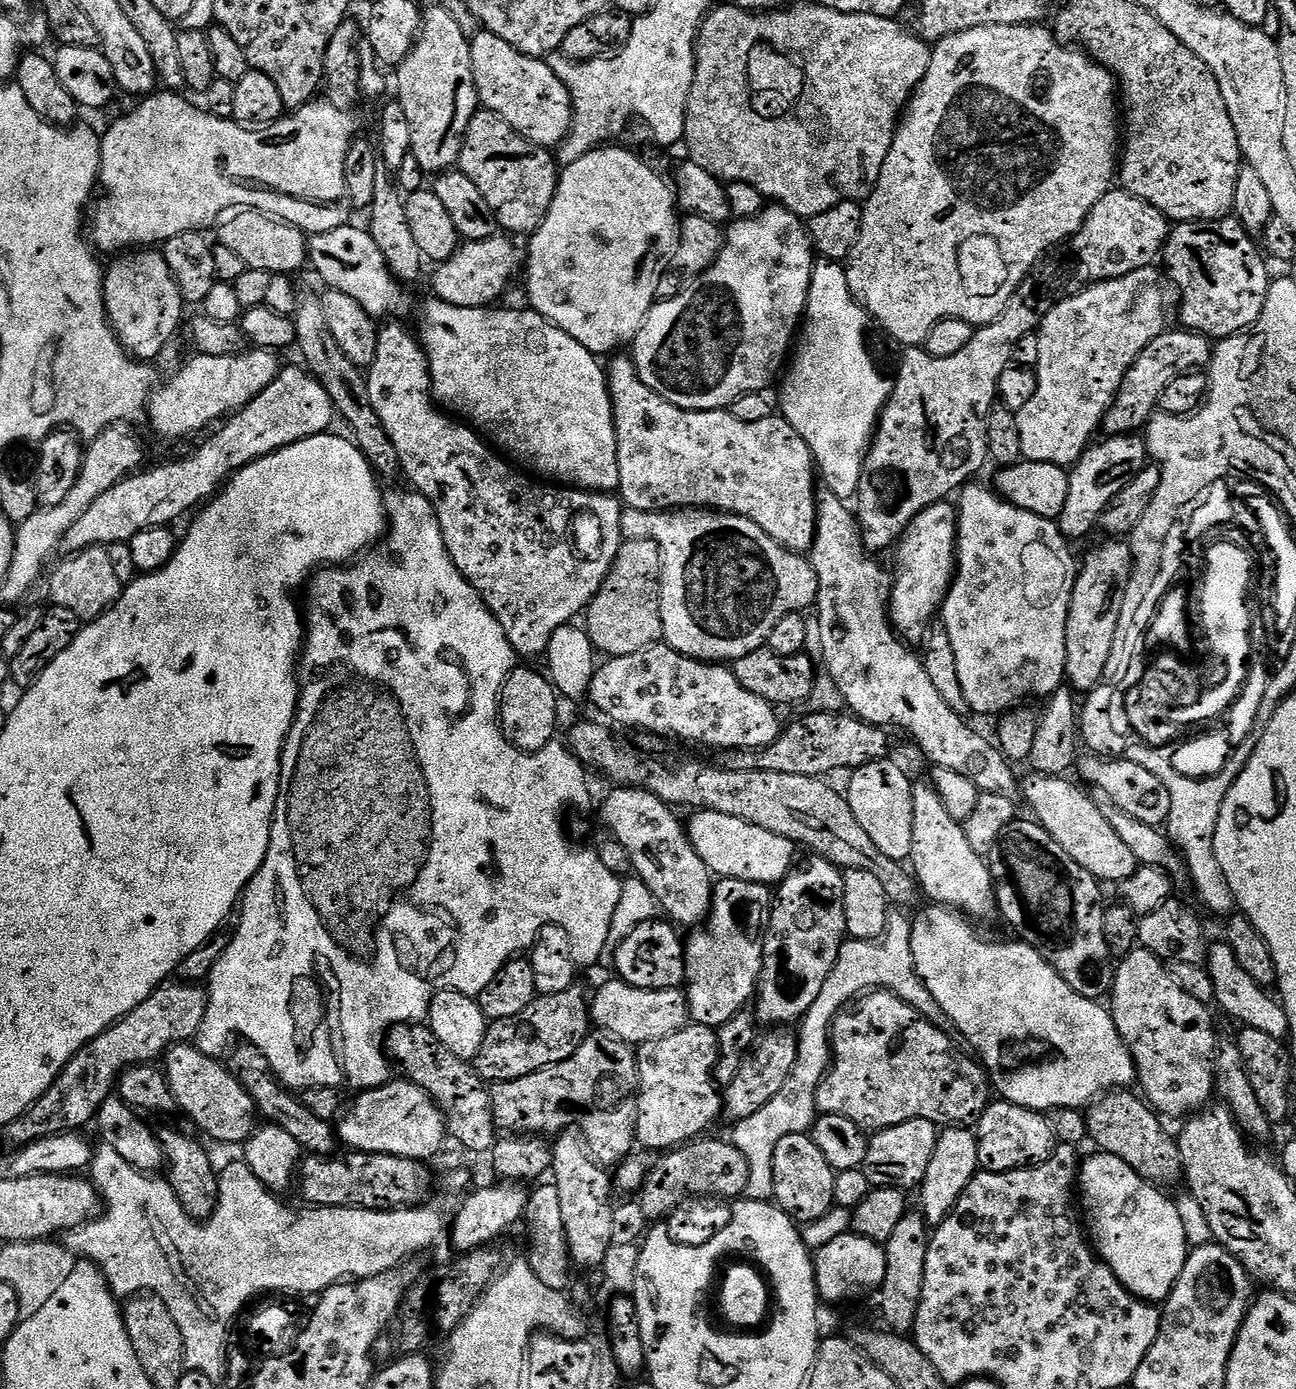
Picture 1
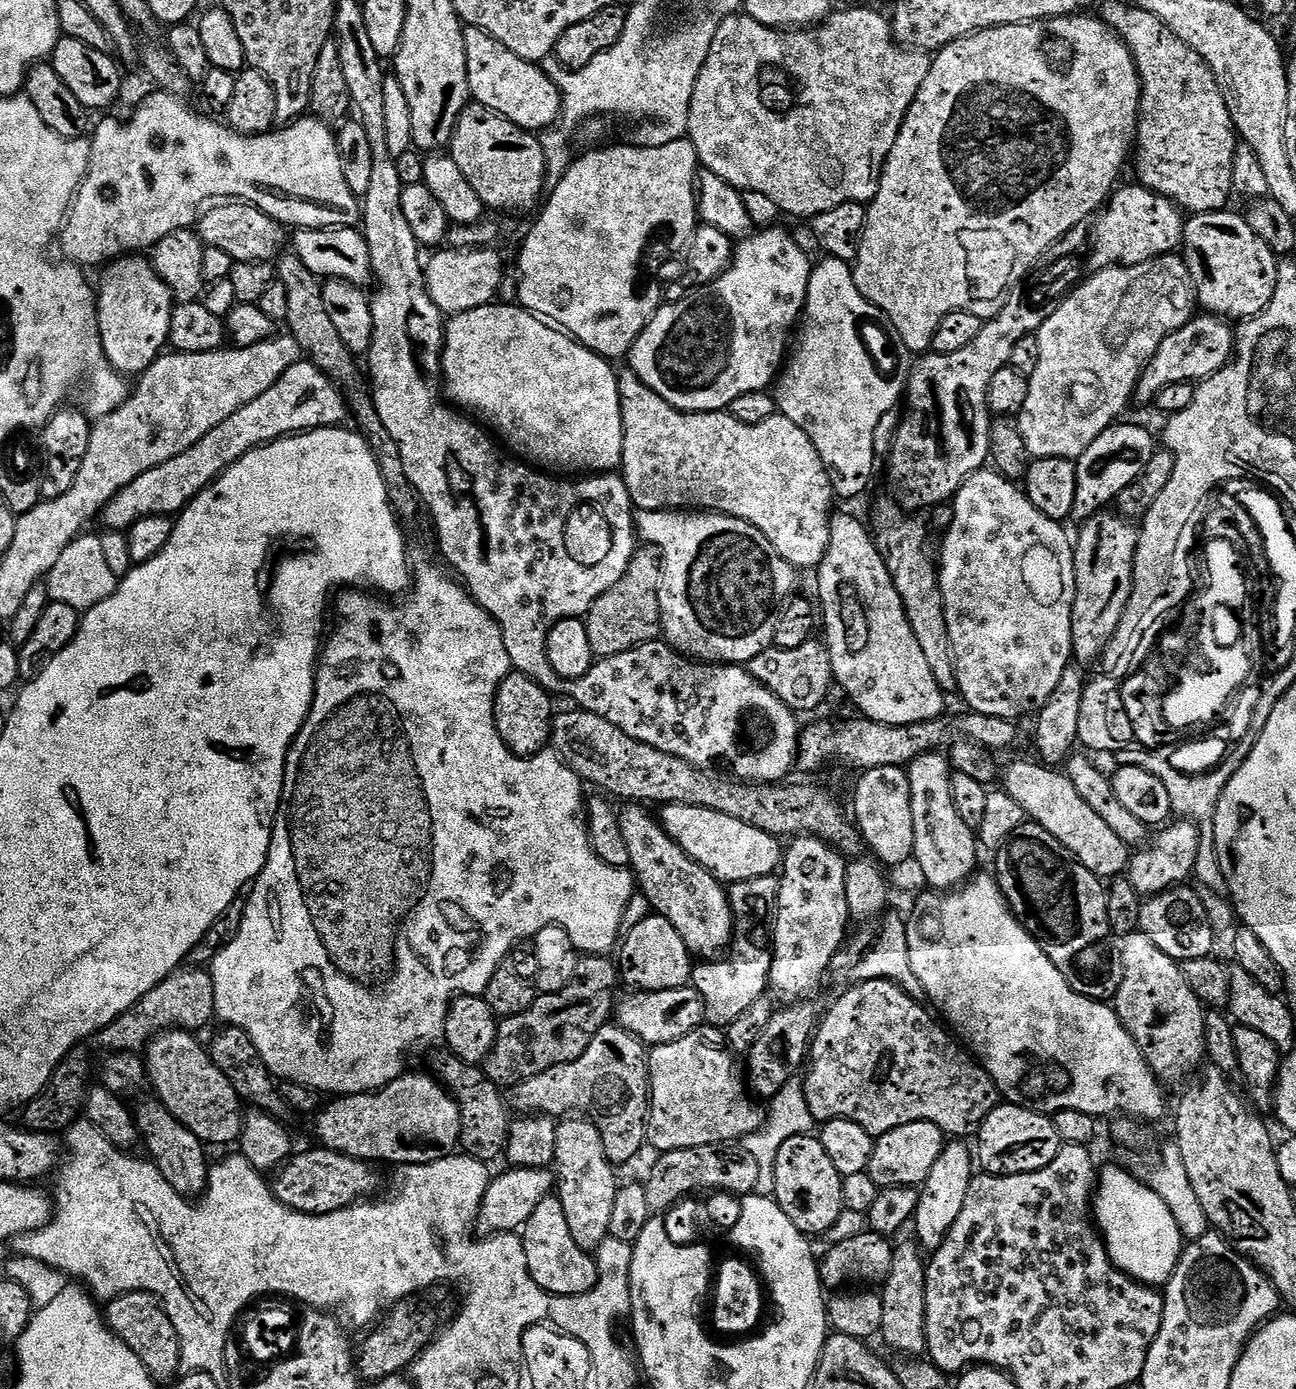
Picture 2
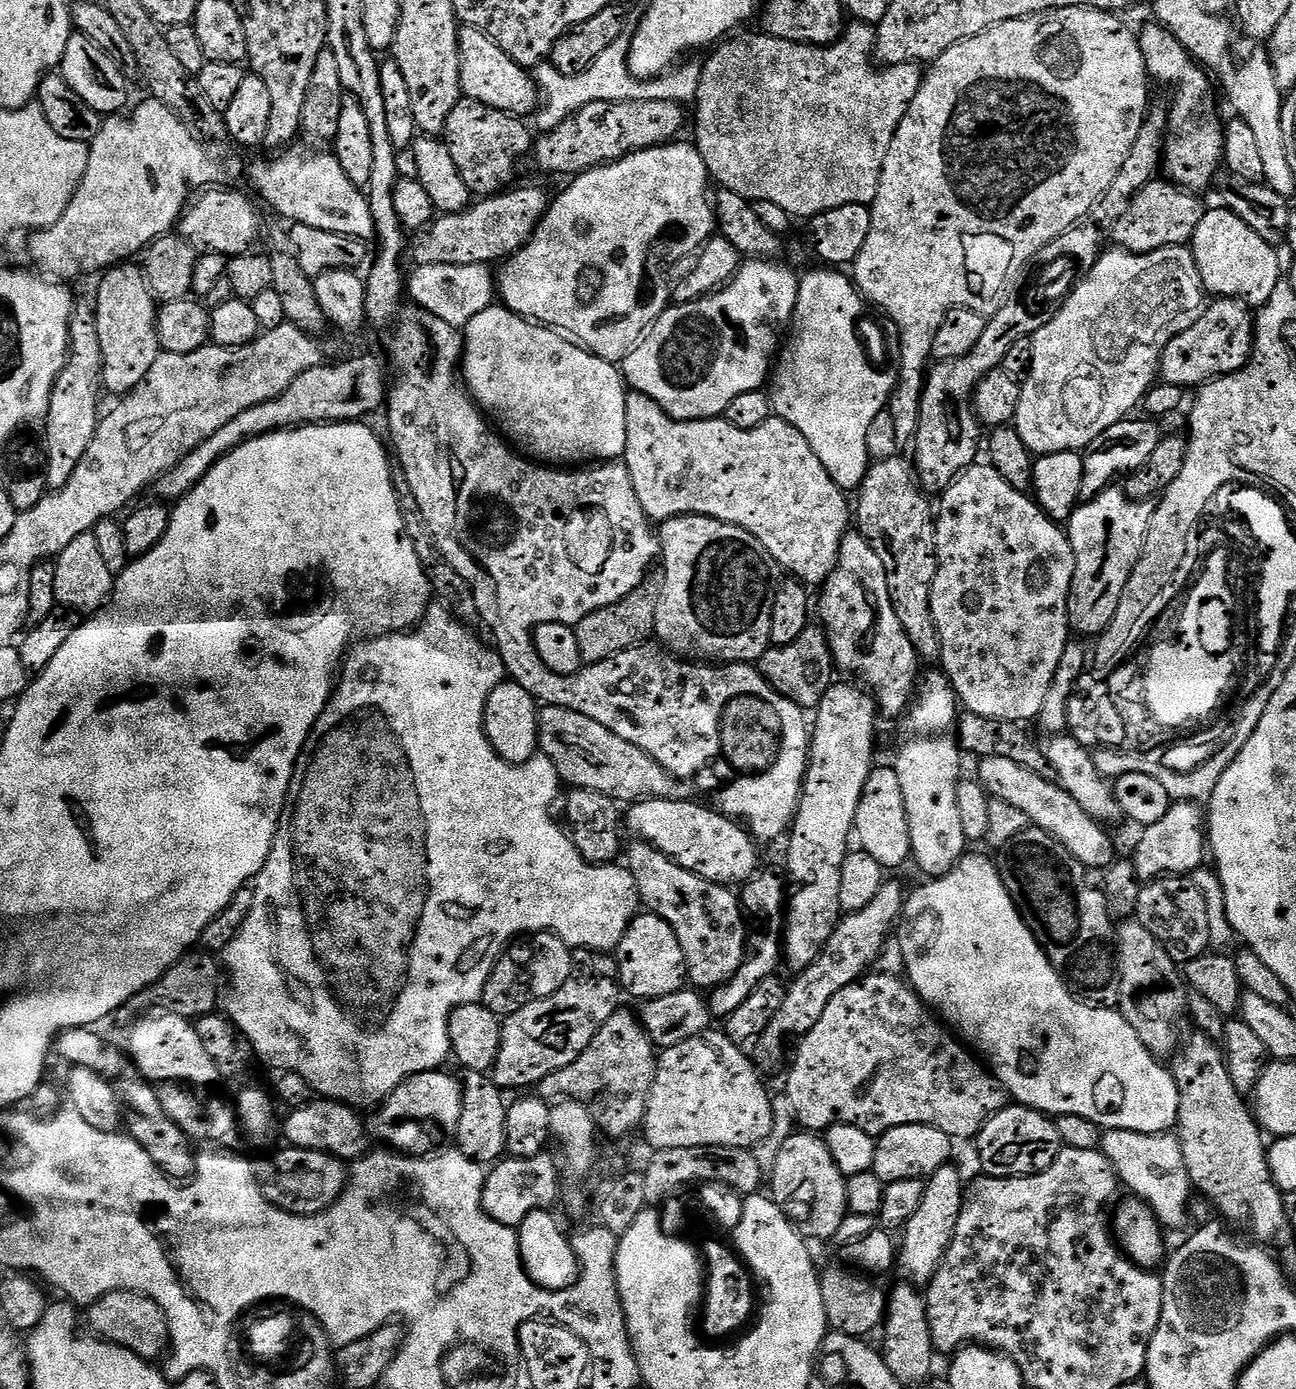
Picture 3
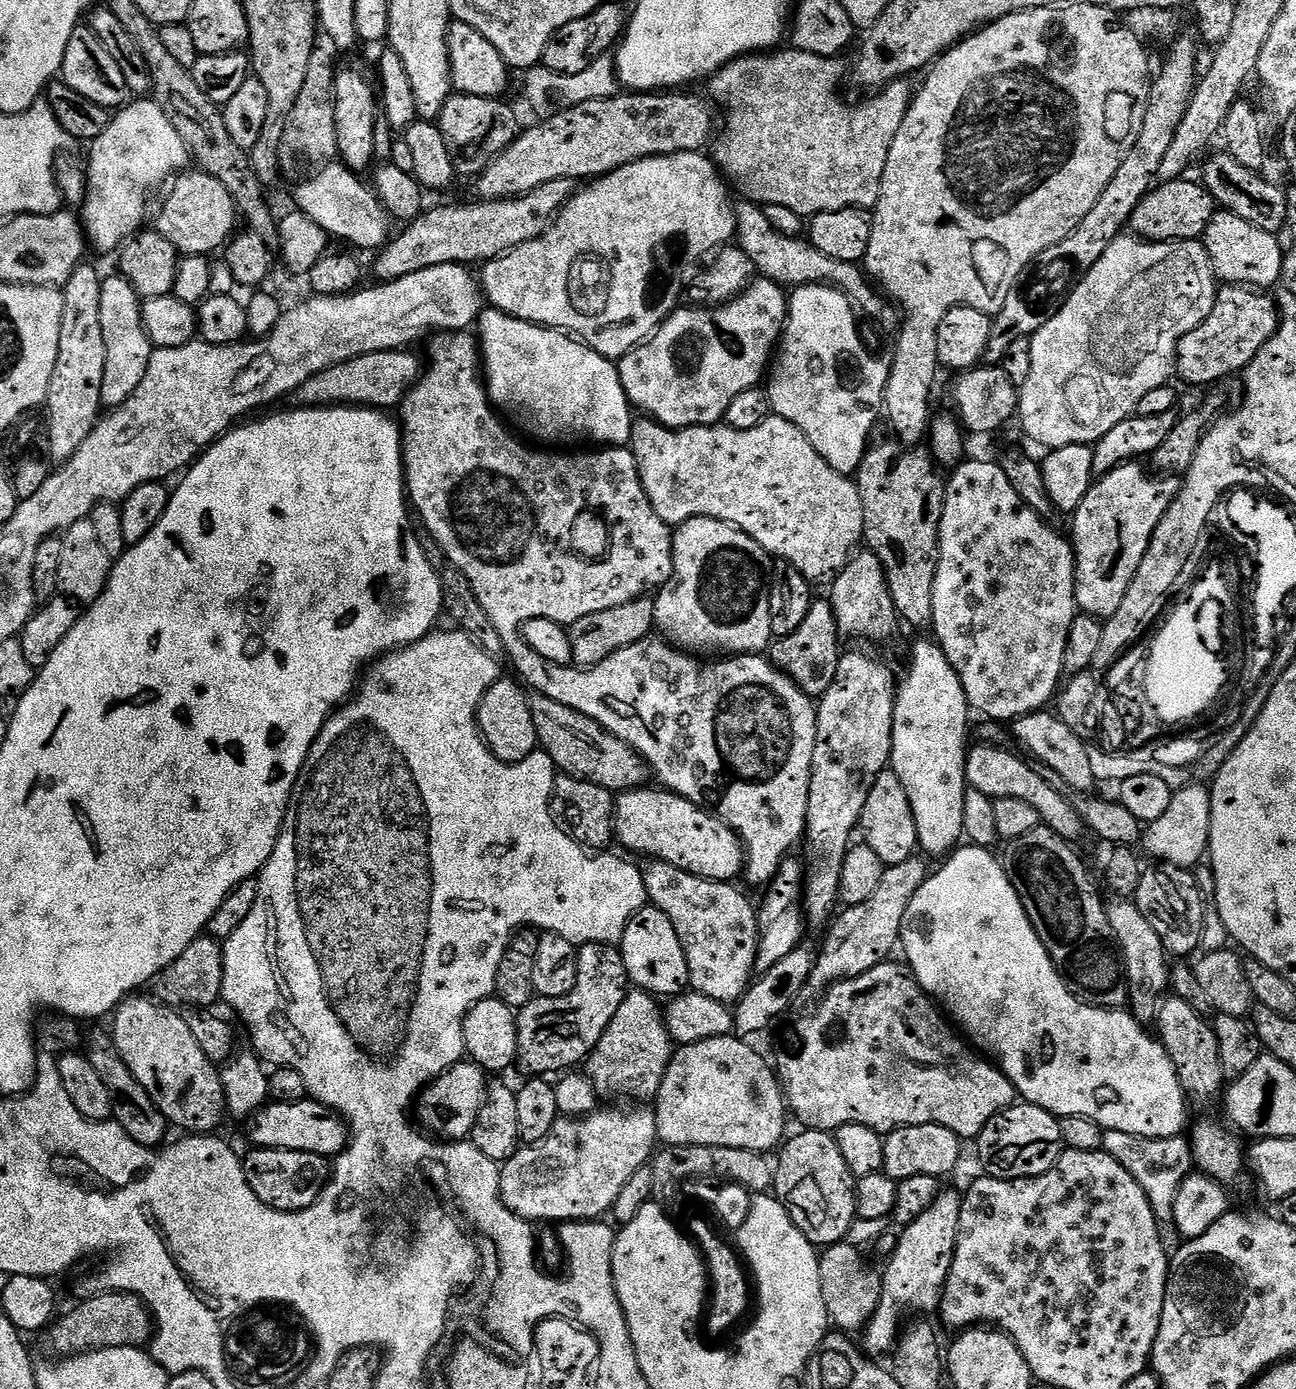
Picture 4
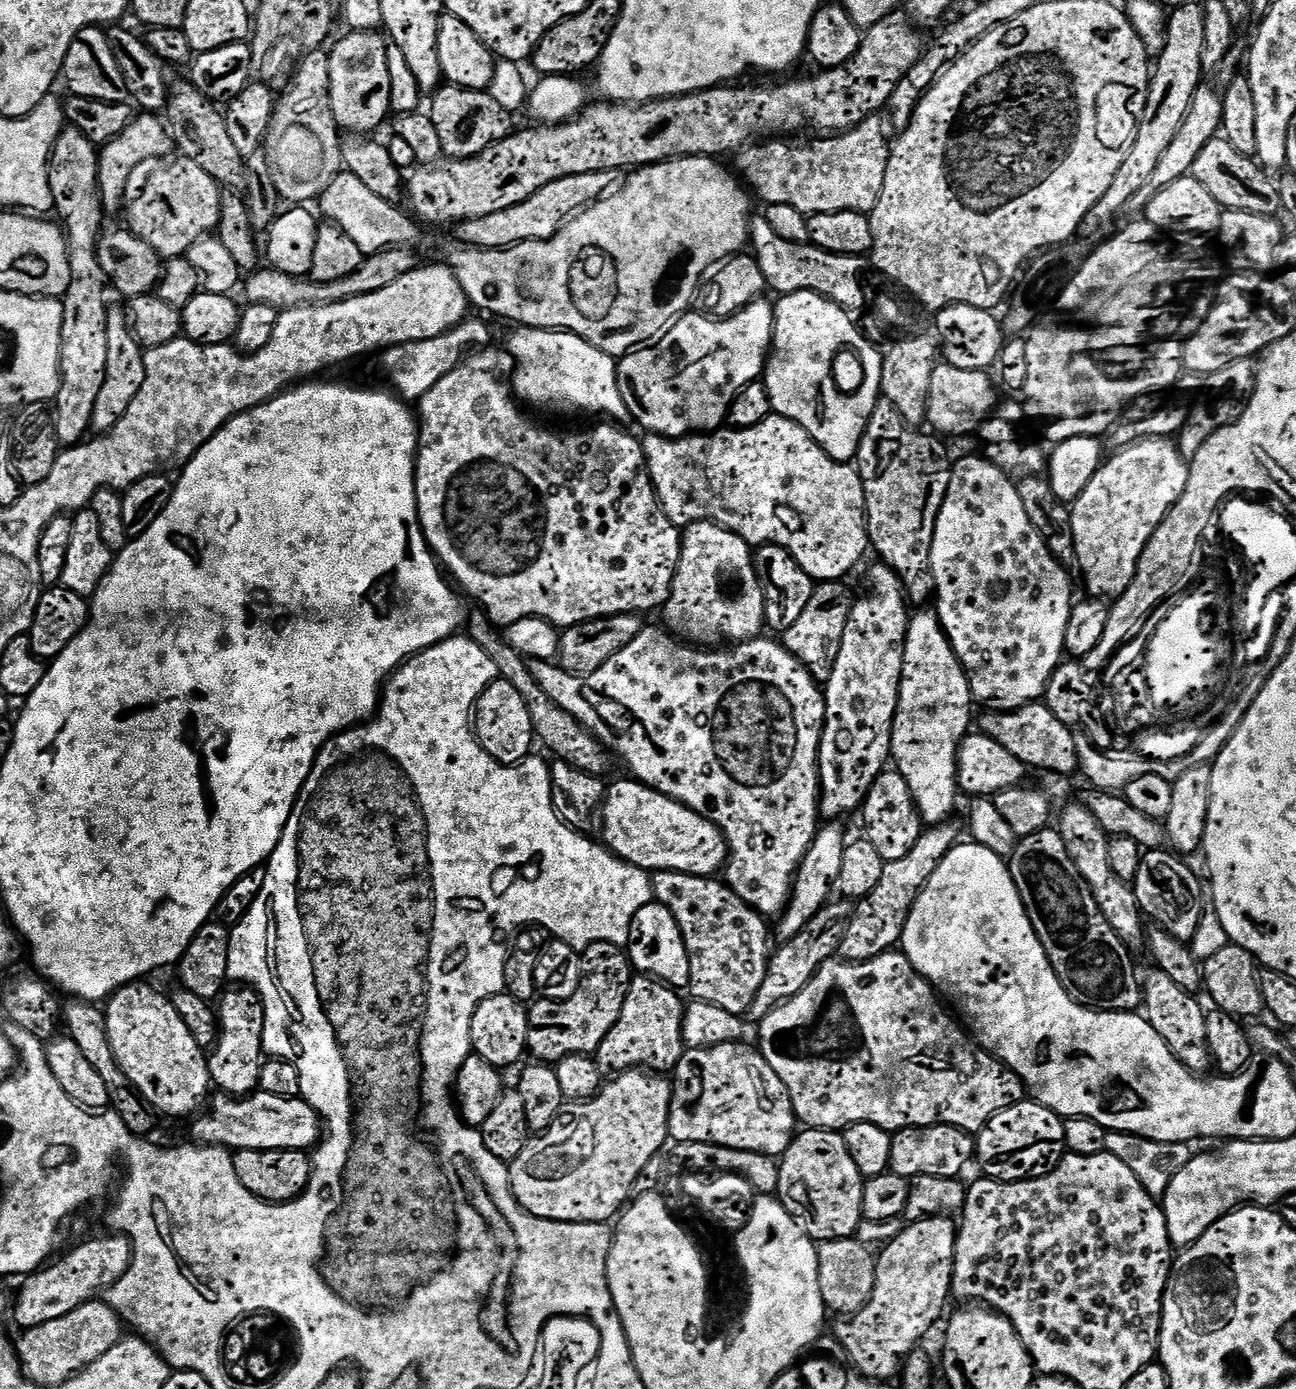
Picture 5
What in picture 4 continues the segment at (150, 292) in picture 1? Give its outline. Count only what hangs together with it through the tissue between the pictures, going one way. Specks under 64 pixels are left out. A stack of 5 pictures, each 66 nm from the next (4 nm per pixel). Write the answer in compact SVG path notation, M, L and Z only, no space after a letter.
M113 274L112 277L104 280L101 290L101 320L103 341L106 344L106 364L101 402L103 407L108 410L118 409L128 401L130 394L134 394L134 390L138 390L138 386L142 386L142 378L146 378L146 366L150 366L150 358L154 349L142 322L141 303L142 297L138 295L131 282L125 280L123 276Z

